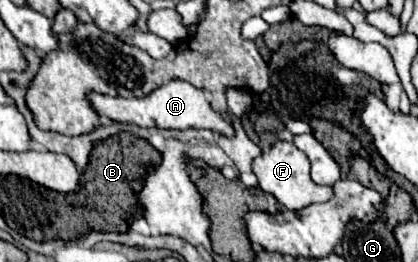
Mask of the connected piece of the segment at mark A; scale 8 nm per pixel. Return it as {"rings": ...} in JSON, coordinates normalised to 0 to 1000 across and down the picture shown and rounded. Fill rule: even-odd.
{"rings":[[[409,305],[380,336],[371,336],[371,351],[342,366],[342,374],[289,374],[289,366],[246,366],[232,351],[213,351],[208,359],[213,397],[251,450],[261,458],[280,458],[280,466],[313,466],[342,489],[500,489],[514,504],[529,504],[538,519],[557,519],[557,481],[505,412],[505,397],[495,389],[490,359],[438,313],[438,305]]]}

